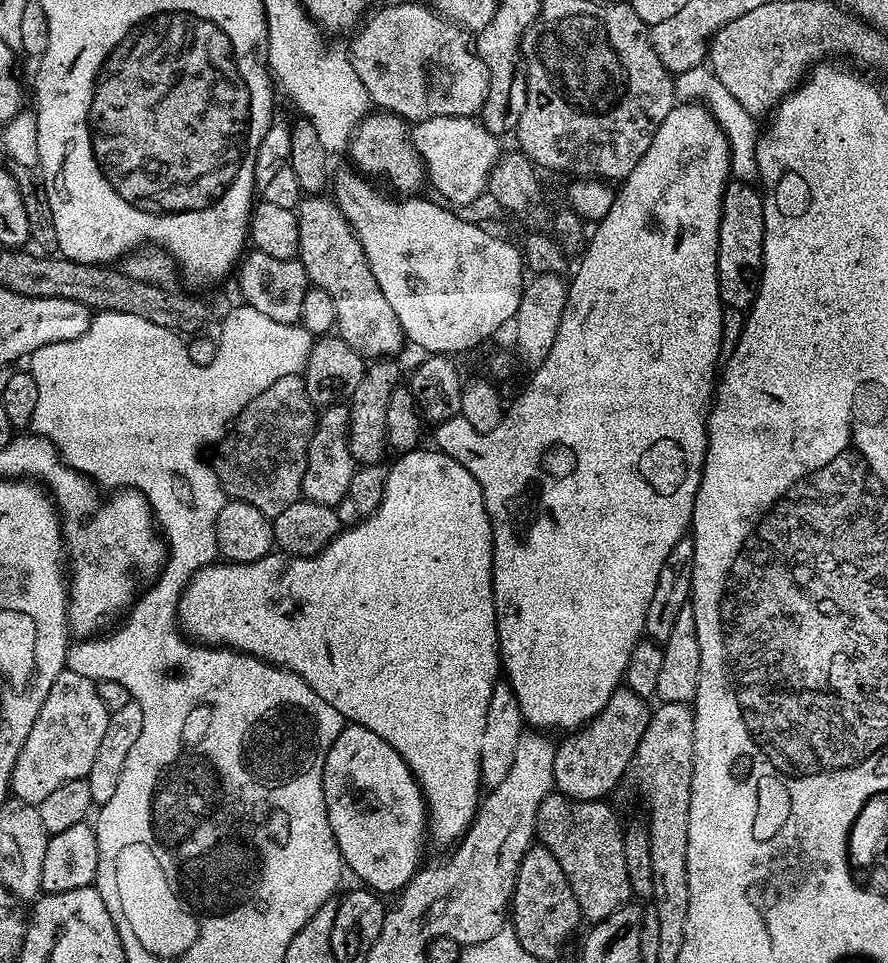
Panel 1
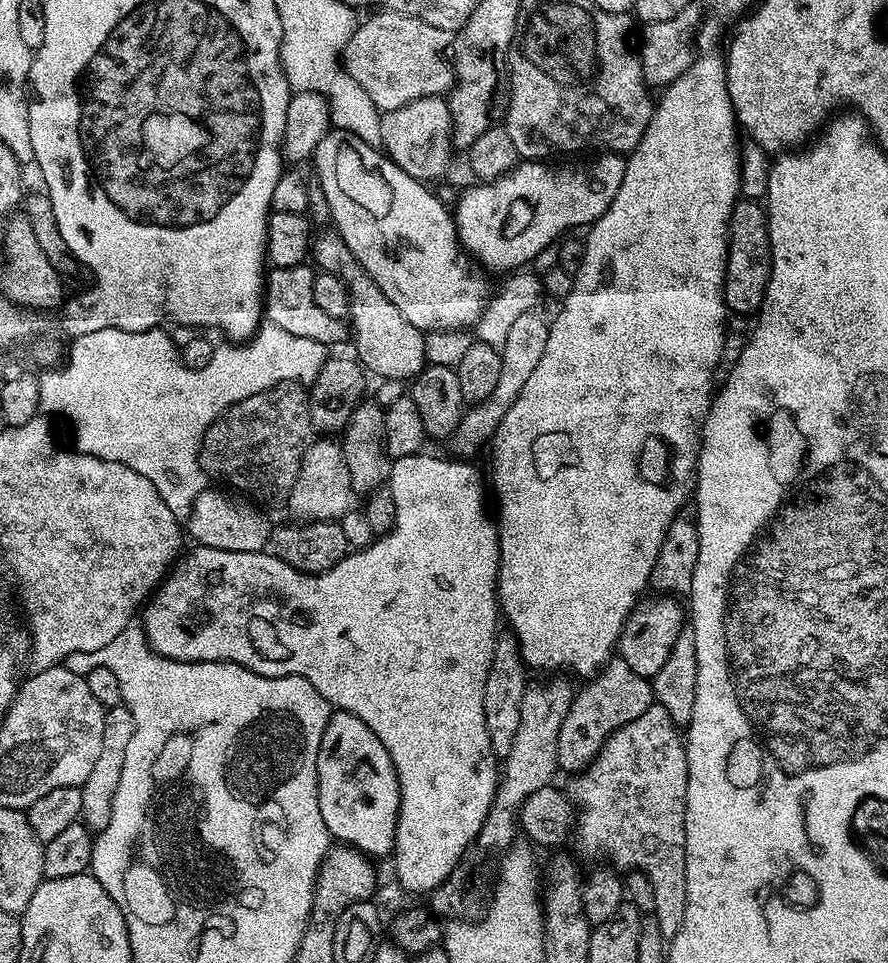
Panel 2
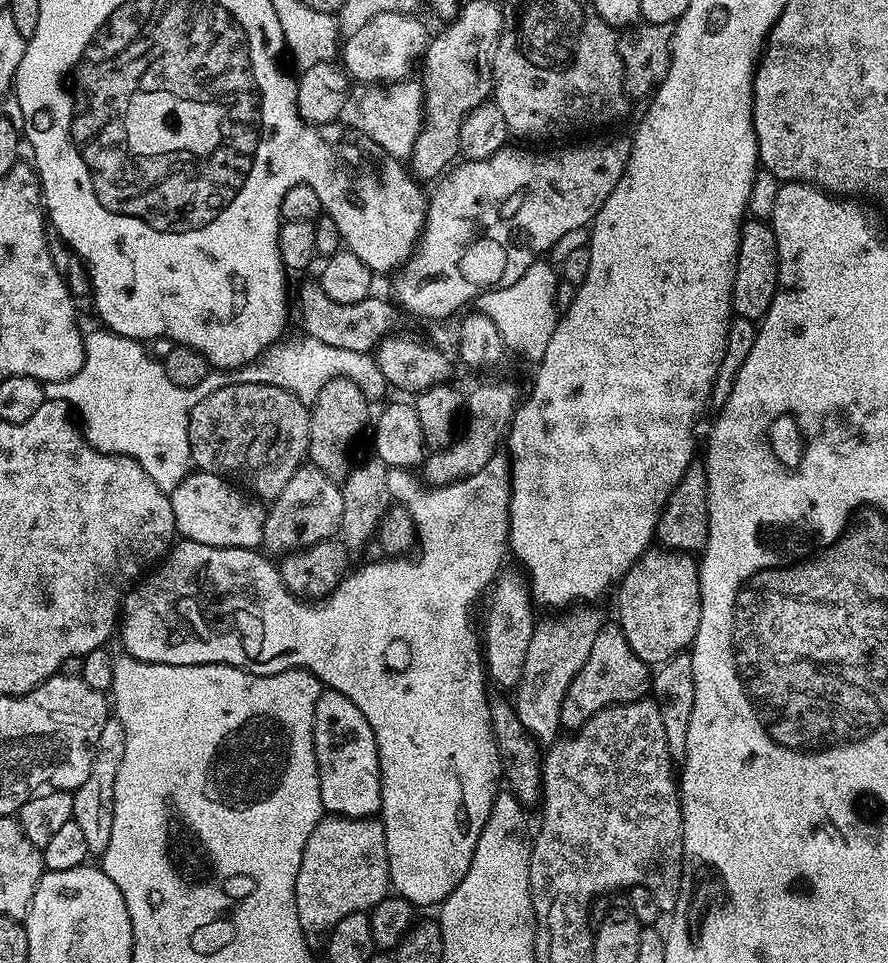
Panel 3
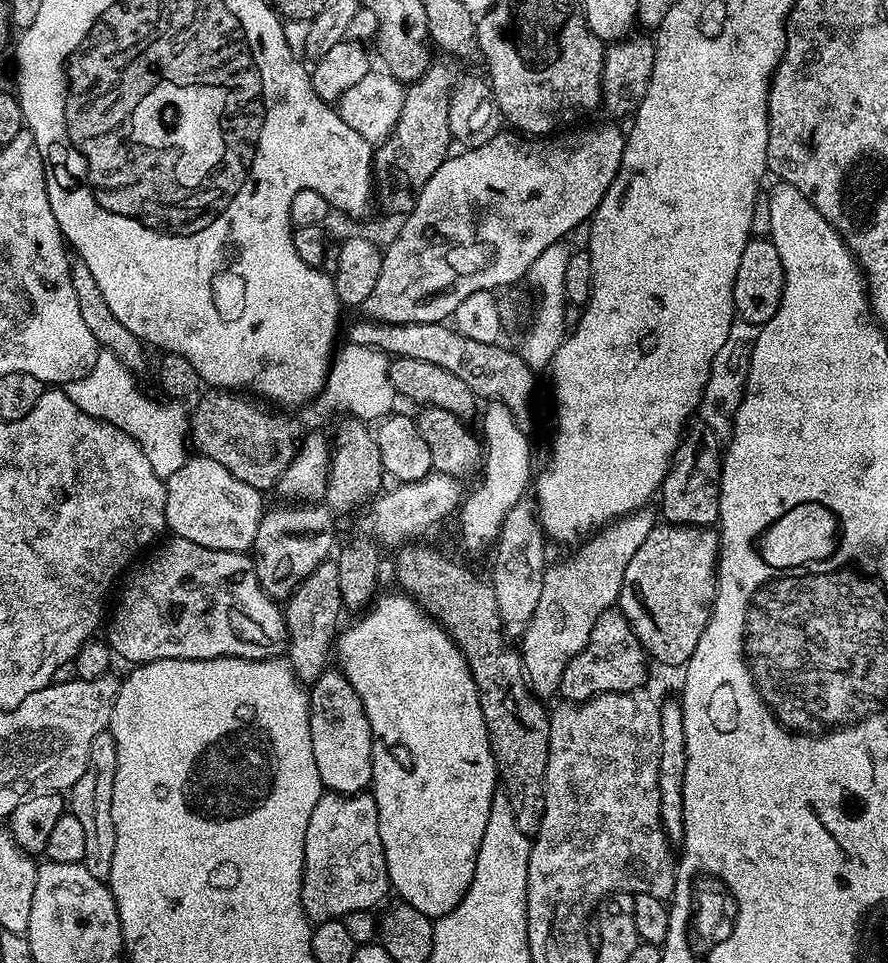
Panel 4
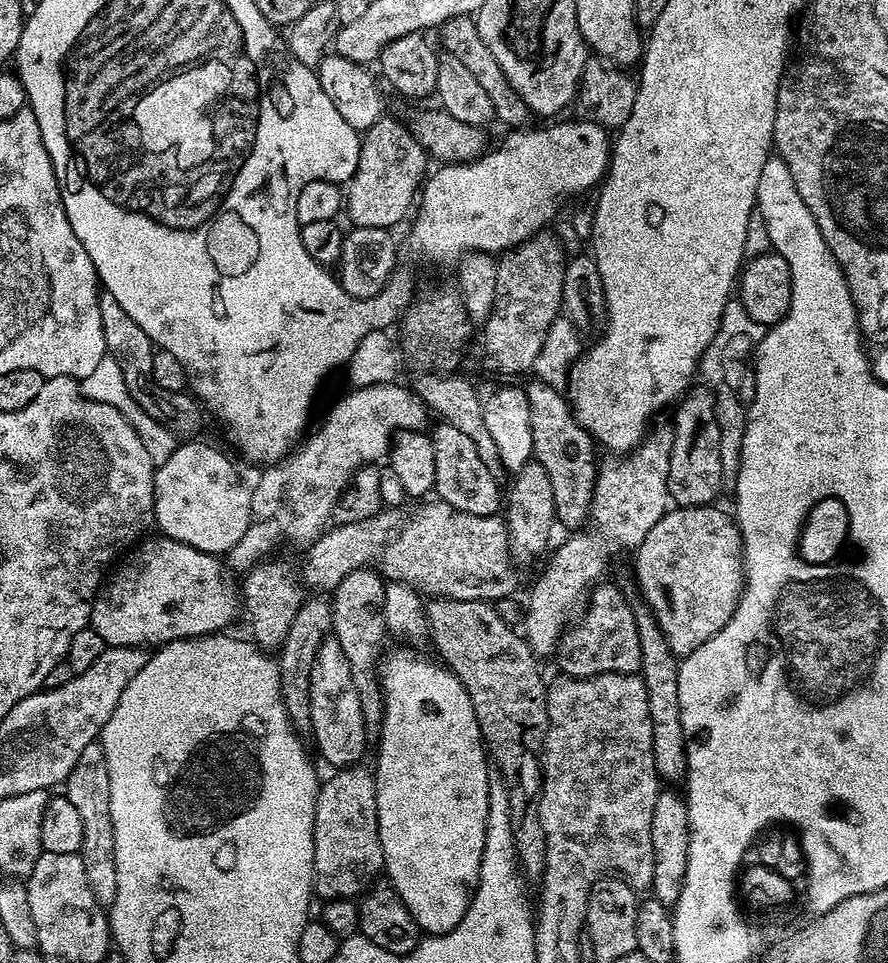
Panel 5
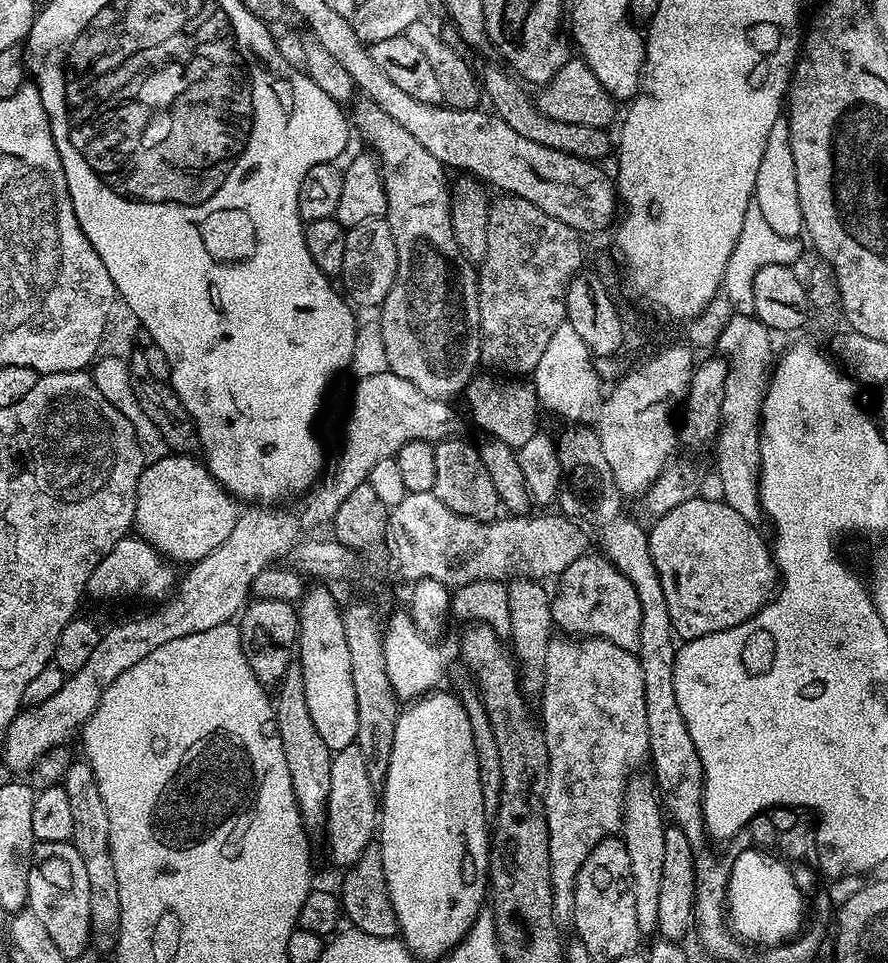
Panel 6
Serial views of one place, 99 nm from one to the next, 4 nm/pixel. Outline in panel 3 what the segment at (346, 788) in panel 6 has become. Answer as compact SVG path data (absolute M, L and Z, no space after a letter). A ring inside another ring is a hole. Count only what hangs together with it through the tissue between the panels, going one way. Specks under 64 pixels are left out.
M325 815L314 826L314 834L306 842L306 850L302 854L302 866L298 866L296 879L296 909L298 922L302 926L305 937L323 937L332 931L342 918L355 912L369 913L373 906L382 902L390 892L388 879L388 855L386 854L386 838L384 826L376 818L355 820L349 816Z

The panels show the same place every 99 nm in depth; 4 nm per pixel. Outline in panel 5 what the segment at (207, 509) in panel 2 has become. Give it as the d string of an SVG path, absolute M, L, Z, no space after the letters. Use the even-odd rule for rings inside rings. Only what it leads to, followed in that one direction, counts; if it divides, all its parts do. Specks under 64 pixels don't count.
M192 438L187 442L177 443L174 454L170 454L170 458L166 458L166 462L158 465L156 469L154 524L163 535L174 538L178 542L186 542L186 546L194 546L194 550L226 554L246 534L251 521L251 487L240 481L235 466L214 445L203 444L200 438Z

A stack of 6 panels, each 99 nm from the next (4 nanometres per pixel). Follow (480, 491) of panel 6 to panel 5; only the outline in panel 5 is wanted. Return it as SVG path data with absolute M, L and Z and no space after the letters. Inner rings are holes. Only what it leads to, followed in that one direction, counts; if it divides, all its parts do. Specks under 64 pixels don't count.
M443 422L437 423L430 435L434 442L434 492L443 503L454 506L454 510L462 510L466 514L494 516L502 508L502 488L486 470L482 458L478 454L474 442L470 442L470 434L462 434L455 426Z

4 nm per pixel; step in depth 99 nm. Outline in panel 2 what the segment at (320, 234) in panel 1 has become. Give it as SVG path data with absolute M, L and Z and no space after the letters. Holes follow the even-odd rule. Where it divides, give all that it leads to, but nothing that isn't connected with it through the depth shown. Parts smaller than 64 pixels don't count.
M334 230L321 231L315 237L310 256L313 261L316 259L317 269L336 273L348 287L350 336L353 341L356 339L355 359L371 375L373 372L384 380L415 380L418 373L426 367L425 333L402 318L402 310L398 310L398 306L394 306L394 302L390 302L390 298L386 298L382 290L378 290L378 282L374 282L370 274L366 274L358 258L354 258L350 246L346 246L344 239Z

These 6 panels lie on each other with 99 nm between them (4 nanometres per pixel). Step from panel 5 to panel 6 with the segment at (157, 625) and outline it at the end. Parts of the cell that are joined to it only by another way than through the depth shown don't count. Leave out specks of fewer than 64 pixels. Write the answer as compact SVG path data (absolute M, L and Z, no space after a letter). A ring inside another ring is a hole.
M129 534L116 543L114 550L110 550L110 554L106 554L106 558L102 558L102 562L98 562L98 566L94 566L94 574L90 574L86 592L89 597L92 595L96 600L128 600L131 596L141 596L144 600L160 602L173 595L178 584L178 572L176 574L175 570L177 571L173 561L169 560L167 556L163 556L157 548L150 546L145 540L141 540L139 536Z

